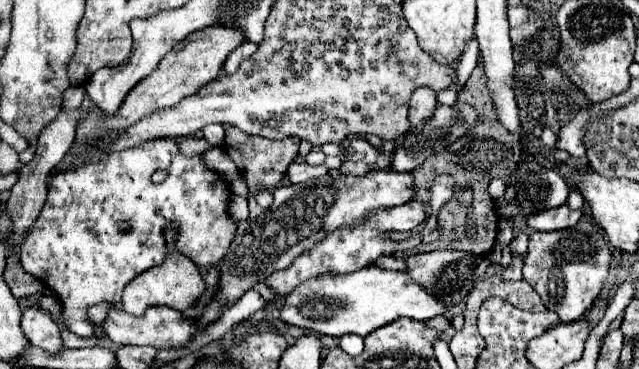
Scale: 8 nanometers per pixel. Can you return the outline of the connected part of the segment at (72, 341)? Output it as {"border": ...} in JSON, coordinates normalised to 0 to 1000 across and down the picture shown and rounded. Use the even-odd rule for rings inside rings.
{"border":[[[97,897],[97,924],[100,924],[100,940],[103,946],[128,946],[128,940],[150,940],[156,930],[156,919],[147,908],[141,919],[128,919],[122,908],[113,908],[110,897]]]}

